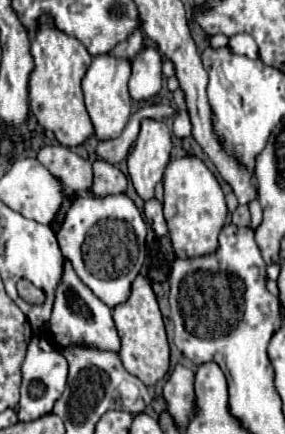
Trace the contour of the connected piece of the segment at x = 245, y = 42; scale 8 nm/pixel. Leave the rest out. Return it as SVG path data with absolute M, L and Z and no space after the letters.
M235 34L229 38L229 50L235 54L243 54L247 58L257 58L257 44L249 34Z

